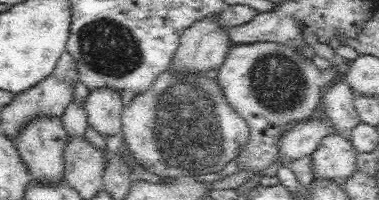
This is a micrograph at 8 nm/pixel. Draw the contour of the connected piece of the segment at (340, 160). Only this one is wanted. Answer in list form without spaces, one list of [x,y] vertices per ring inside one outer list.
[[[326,134],[312,152],[314,179],[325,177],[336,181],[355,172],[357,150],[350,139],[337,134]]]

